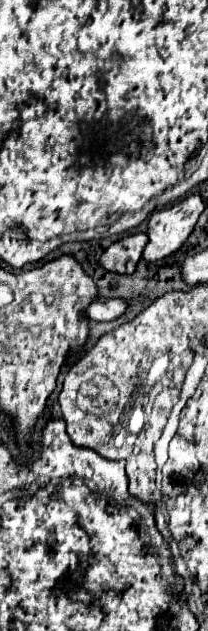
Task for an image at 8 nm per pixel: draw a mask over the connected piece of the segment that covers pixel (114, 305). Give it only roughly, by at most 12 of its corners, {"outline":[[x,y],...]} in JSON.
{"outline":[[95,300],[87,308],[89,320],[109,322],[123,316],[127,302]]}

